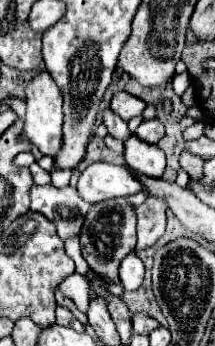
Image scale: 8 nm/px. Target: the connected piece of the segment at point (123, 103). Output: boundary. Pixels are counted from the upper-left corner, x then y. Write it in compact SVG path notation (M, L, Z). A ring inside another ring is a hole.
M116 92L110 100L110 110L118 116L122 116L122 120L130 120L134 116L140 116L142 110L146 108L146 104L134 96L130 96L128 92Z

